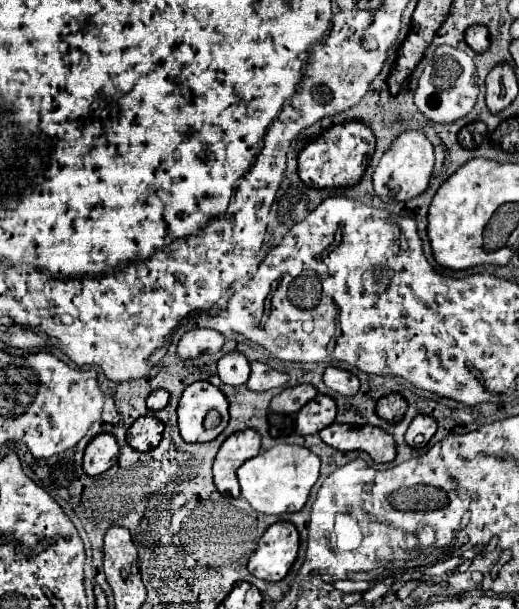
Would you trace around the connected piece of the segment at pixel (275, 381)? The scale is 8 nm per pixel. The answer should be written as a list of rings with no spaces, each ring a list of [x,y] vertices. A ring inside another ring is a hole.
[[[254,361],[252,363],[252,375],[246,383],[246,387],[250,391],[268,391],[268,389],[274,389],[274,387],[282,387],[286,385],[288,381],[288,375],[286,373],[280,373],[264,363],[258,363]]]

